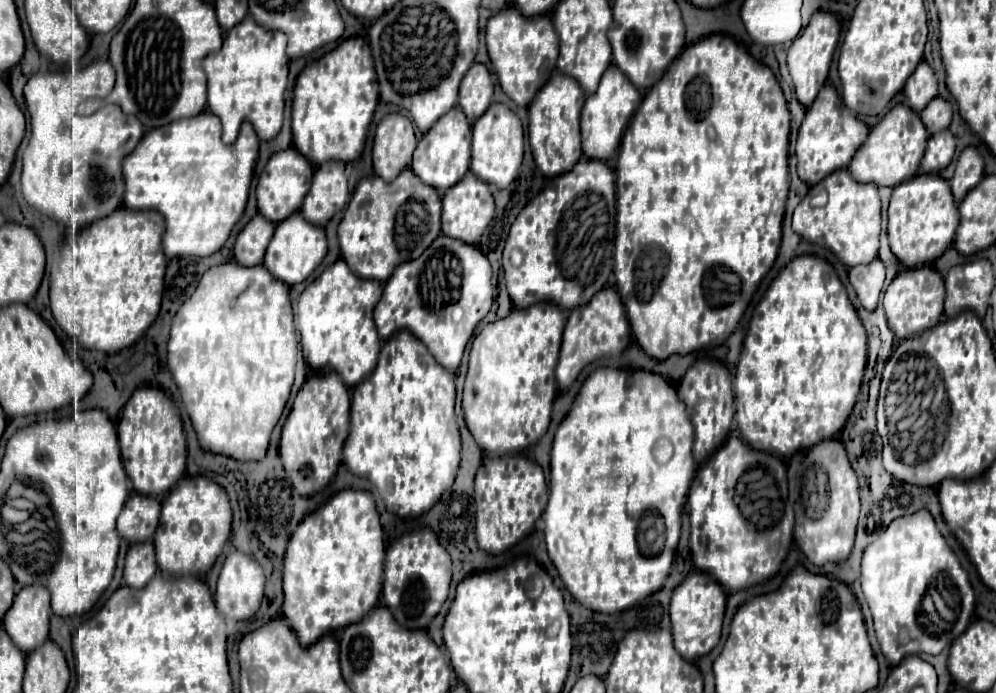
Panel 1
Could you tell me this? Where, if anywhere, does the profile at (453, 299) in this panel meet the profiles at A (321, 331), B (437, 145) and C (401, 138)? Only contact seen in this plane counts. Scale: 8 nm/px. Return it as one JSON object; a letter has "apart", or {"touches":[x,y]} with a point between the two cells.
{"A":{"touches":[372,315]},"B":"apart","C":"apart"}

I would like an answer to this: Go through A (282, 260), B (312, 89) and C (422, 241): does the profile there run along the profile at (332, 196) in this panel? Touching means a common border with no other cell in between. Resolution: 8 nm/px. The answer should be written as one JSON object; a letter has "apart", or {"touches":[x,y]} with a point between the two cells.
{"A":{"touches":[309,221]},"B":{"touches":[330,161]},"C":{"touches":[347,202]}}

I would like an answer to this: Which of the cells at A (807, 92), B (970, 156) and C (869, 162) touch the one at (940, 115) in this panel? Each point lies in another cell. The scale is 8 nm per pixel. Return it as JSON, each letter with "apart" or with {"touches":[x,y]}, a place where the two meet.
{"A":"apart","B":"apart","C":{"touches":[923,124]}}

